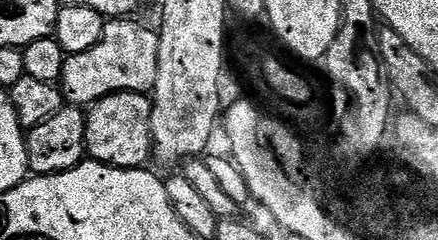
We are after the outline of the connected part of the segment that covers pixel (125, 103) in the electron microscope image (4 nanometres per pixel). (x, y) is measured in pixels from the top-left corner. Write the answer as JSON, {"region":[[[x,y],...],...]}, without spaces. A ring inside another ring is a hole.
{"region":[[[120,92],[119,94],[110,94],[107,98],[102,98],[99,102],[95,102],[93,106],[86,110],[86,152],[93,161],[102,162],[105,166],[119,166],[122,170],[133,170],[142,168],[147,165],[146,161],[151,161],[154,141],[152,140],[152,124],[150,123],[150,108],[152,102],[145,94],[137,94],[136,92]]]}

